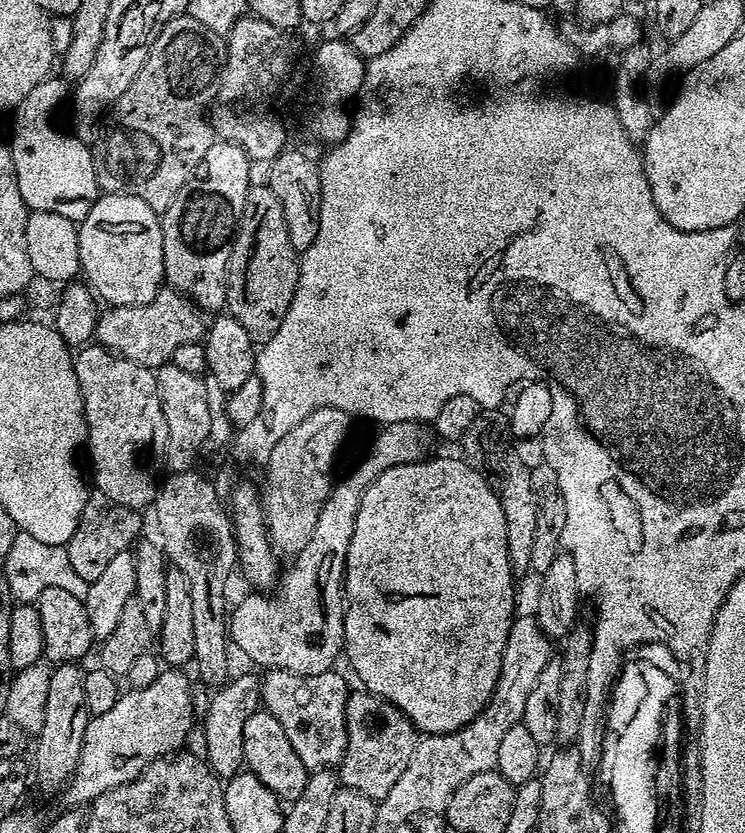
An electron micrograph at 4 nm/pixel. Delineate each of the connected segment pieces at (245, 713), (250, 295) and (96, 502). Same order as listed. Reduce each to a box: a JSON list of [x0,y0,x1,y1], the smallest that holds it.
[[204,675,262,778],[227,182,300,342],[66,491,141,582]]

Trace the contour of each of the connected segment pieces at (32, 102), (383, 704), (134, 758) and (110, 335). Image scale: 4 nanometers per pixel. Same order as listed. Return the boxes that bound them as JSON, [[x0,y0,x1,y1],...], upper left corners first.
[[10,75,101,221],[338,690,418,801],[62,670,192,805],[94,286,206,370]]

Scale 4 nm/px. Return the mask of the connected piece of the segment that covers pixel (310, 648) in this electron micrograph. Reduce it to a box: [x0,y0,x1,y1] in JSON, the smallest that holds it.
[226,420,426,676]

